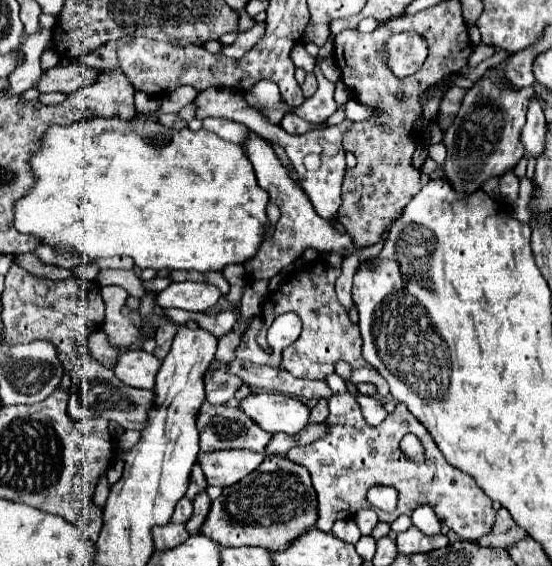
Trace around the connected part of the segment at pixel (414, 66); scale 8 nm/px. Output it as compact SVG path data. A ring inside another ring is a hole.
M415 32L394 35L385 46L385 60L390 70L404 78L418 72L428 56L426 40Z

